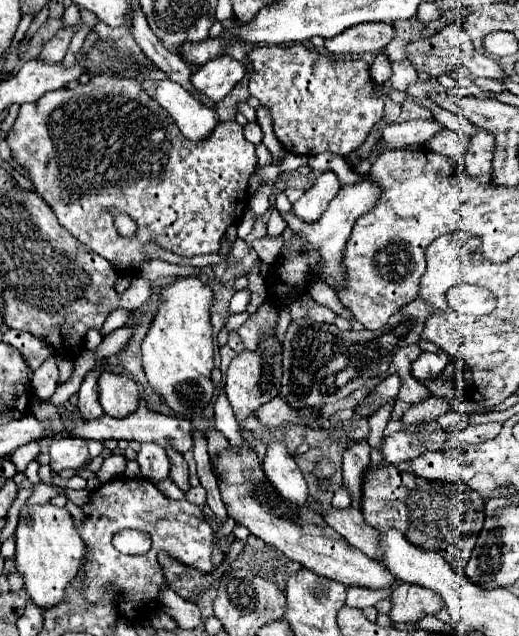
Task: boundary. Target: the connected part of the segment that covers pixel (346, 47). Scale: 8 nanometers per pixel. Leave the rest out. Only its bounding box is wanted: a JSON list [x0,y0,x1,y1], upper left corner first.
[326,24,394,56]

